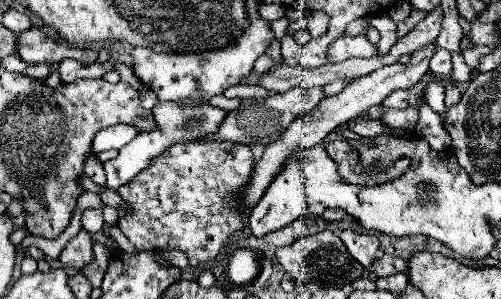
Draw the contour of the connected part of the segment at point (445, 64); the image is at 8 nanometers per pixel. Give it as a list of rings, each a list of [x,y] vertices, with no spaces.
[[[436,47],[434,55],[430,59],[430,71],[438,77],[438,79],[448,79],[450,71],[452,71],[452,61],[450,61],[450,51]]]

